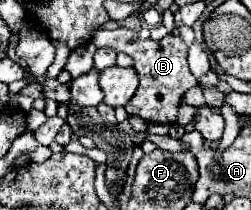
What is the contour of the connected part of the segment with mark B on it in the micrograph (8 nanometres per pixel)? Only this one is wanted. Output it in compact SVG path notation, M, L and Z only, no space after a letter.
M118 27L114 31L98 29L94 33L92 42L98 49L114 49L116 53L126 53L134 59L134 69L140 77L140 87L130 99L130 103L126 105L128 115L142 117L148 123L174 123L176 121L182 95L194 85L198 85L198 81L194 81L194 75L190 73L188 63L186 63L188 47L182 43L178 35L166 35L160 41L152 41L152 39L140 41L136 37L136 31Z

